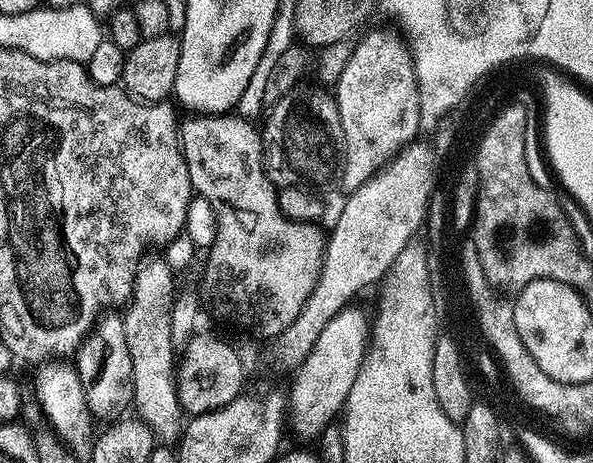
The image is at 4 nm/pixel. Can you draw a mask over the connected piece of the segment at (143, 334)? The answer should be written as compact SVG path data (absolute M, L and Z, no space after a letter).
M157 254L154 260L148 260L138 267L137 278L133 281L133 295L123 312L127 350L133 359L131 404L133 408L137 407L136 415L152 430L154 437L162 445L169 446L180 441L183 431L183 409L177 390L178 373L171 348L169 321L174 273L164 255Z

